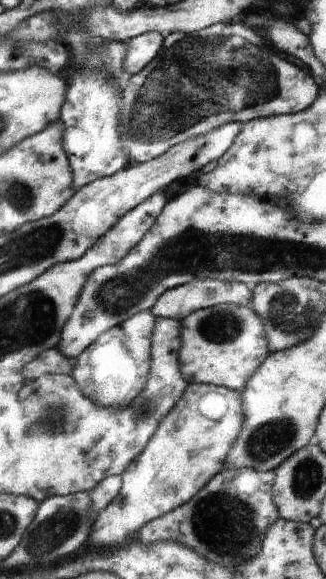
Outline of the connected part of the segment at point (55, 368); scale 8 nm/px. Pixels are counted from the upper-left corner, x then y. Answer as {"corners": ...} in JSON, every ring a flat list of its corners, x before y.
{"corners":[[58,347,46,350,23,370,26,381,37,380,45,374,70,375,78,364,75,358,67,358]]}

